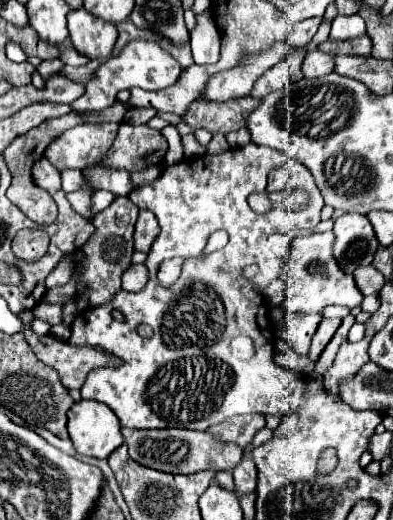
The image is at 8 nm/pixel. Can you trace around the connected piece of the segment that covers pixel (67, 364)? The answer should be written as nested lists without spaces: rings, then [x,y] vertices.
[[[24,309],[24,313],[20,313],[18,319],[20,319],[22,325],[24,325],[22,333],[24,333],[24,337],[26,337],[28,345],[30,345],[30,349],[34,351],[34,355],[36,355],[42,363],[46,363],[48,367],[52,367],[52,369],[58,371],[60,381],[62,381],[62,385],[64,385],[66,389],[80,389],[80,387],[84,385],[88,373],[94,371],[94,369],[98,369],[98,367],[120,367],[120,365],[122,365],[122,361],[120,361],[118,357],[108,355],[104,349],[98,349],[98,347],[78,347],[78,345],[72,345],[70,341],[58,339],[58,337],[52,335],[52,333],[48,333],[48,335],[38,335],[38,333],[34,333],[34,331],[32,331],[32,321],[34,321],[32,309],[28,309],[28,311]]]

